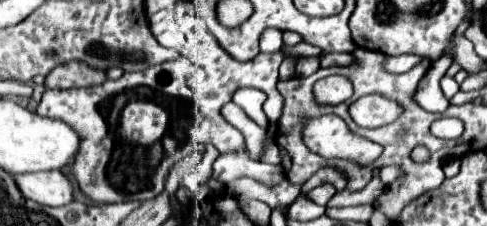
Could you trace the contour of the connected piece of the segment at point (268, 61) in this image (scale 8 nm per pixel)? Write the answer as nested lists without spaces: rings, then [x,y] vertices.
[[[203,36],[203,54],[199,56],[181,56],[173,62],[147,68],[145,72],[129,72],[119,80],[107,80],[91,88],[71,88],[71,90],[47,90],[37,108],[39,116],[57,118],[73,126],[81,136],[81,148],[73,164],[73,174],[79,182],[79,188],[93,200],[101,204],[127,202],[127,200],[151,200],[163,192],[165,178],[175,162],[189,156],[195,148],[205,142],[211,142],[221,154],[243,152],[247,150],[243,134],[227,124],[221,116],[221,106],[231,100],[237,88],[253,86],[268,95],[270,105],[263,105],[263,110],[271,124],[276,125],[284,104],[283,97],[277,90],[277,70],[283,62],[283,52],[267,54],[261,52],[249,62],[239,62],[229,56],[215,40]]]

